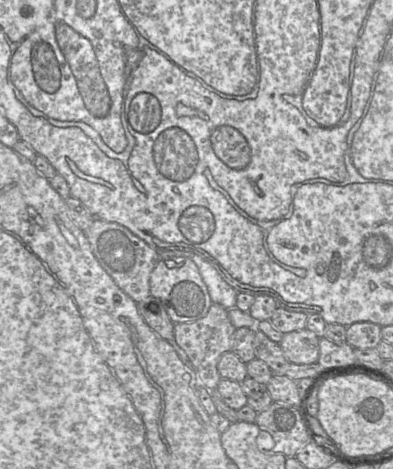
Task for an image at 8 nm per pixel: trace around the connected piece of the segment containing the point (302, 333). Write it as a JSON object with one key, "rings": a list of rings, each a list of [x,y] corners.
{"rings":[[[303,329],[284,334],[279,345],[290,363],[311,365],[318,363],[319,342],[314,332]]]}

